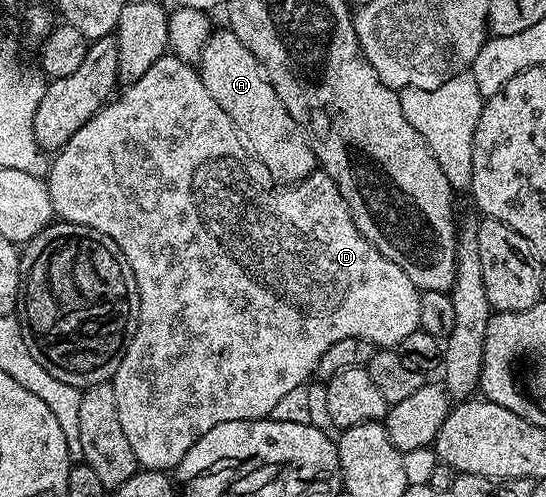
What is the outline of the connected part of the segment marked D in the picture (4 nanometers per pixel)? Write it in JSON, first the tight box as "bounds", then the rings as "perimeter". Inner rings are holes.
{"bounds":[45,54,420,473],"perimeter":[[[174,54],[162,56],[153,62],[153,66],[149,66],[147,73],[137,78],[137,82],[126,85],[122,91],[104,104],[97,114],[93,114],[93,118],[89,118],[89,122],[85,122],[85,126],[81,126],[81,130],[69,138],[64,148],[54,153],[45,183],[49,190],[52,213],[62,223],[89,226],[113,238],[121,254],[125,254],[125,262],[129,262],[133,270],[139,291],[139,321],[121,358],[121,366],[117,366],[113,377],[117,394],[117,418],[140,469],[170,473],[178,469],[189,446],[193,446],[197,438],[209,434],[213,426],[221,426],[221,422],[270,417],[277,402],[289,390],[306,385],[315,376],[315,367],[321,354],[325,354],[333,342],[341,342],[341,338],[352,336],[370,340],[379,348],[394,349],[401,338],[409,338],[409,334],[420,331],[420,289],[416,288],[409,274],[397,266],[397,262],[389,262],[389,258],[385,258],[385,254],[377,251],[363,237],[361,230],[357,230],[349,206],[345,198],[341,198],[341,190],[333,178],[316,170],[297,184],[277,186],[266,166],[251,155],[251,149],[235,129],[229,114],[225,114],[225,110],[217,106],[213,94],[205,90],[205,82],[199,77],[194,63]]]}

